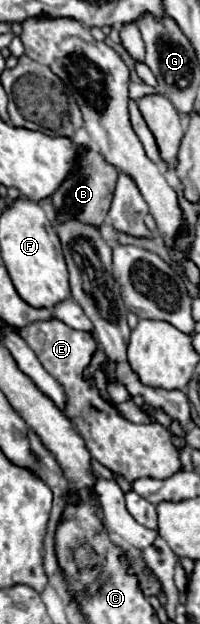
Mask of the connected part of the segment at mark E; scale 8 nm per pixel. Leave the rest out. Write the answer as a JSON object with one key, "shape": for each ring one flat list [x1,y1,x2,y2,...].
{"shape":[[43,320,33,322,21,328,21,338,37,354,41,366,65,388,67,406,65,414,85,440,91,456,107,466,111,472,123,476,133,484,139,478,165,480,179,472,179,452,171,442,171,434,161,424,133,424,125,420,113,404,109,404,95,386,93,378,85,378,83,372,91,364,93,354,97,352,97,342,89,332,73,330,61,320]]}

